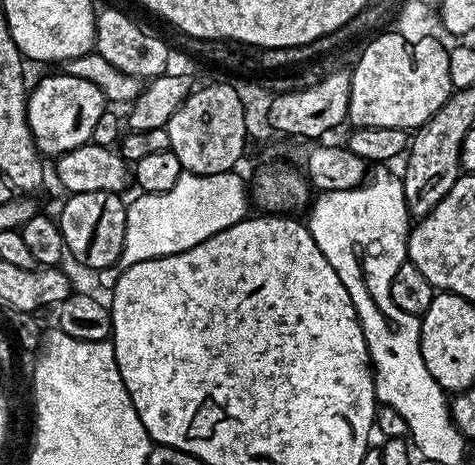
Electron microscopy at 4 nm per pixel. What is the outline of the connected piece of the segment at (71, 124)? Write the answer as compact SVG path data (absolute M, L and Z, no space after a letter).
M59 73L59 75L44 76L35 87L33 84L26 101L26 120L39 152L46 157L49 155L57 157L91 142L92 129L96 129L96 121L100 121L100 117L106 110L108 110L108 101L102 96L100 89L92 85L92 81L84 81L84 77L72 77Z

